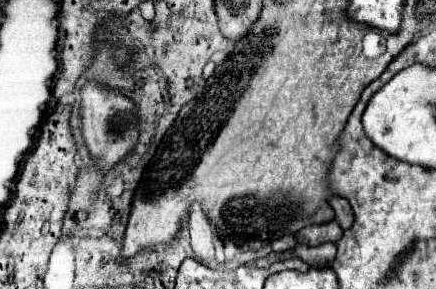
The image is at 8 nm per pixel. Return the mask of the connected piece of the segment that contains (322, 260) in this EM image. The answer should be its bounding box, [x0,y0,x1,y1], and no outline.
[293,243,337,267]

